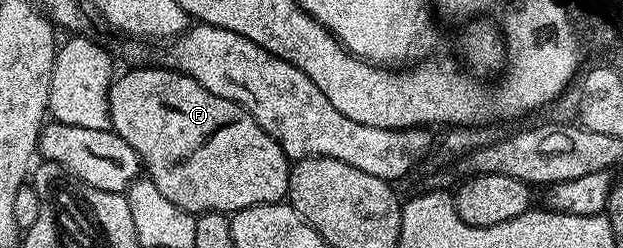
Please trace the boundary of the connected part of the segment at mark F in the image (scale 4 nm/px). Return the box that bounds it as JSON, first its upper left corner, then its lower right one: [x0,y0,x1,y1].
[109,66,291,216]

